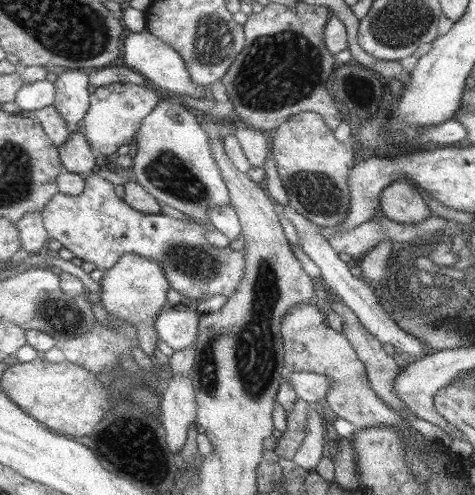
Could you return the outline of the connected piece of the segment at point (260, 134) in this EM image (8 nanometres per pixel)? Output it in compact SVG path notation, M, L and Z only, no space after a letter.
M246 127L233 131L243 155L253 168L263 168L269 154L269 134L254 128Z

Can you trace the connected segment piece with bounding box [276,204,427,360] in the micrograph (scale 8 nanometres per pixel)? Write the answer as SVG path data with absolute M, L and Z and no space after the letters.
M276 204L276 208L277 213L283 213L285 218L289 219L297 229L299 247L319 269L320 276L318 281L322 290L341 300L357 317L360 326L369 332L371 336L374 336L382 345L385 343L391 344L397 352L409 360L417 360L427 354L427 350L424 348L422 342L400 330L396 322L383 309L383 306L377 302L377 298L375 298L375 294L373 294L373 290L371 290L369 284L349 272L350 263L345 263L337 257L337 253L329 246L325 237L321 235L321 231L319 231L317 225L309 222L304 216L297 214L288 204Z

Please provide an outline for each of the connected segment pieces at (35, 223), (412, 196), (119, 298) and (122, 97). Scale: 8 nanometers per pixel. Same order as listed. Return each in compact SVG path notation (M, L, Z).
M43 212L27 213L17 223L21 232L24 255L32 255L45 251L51 236L44 223Z
M404 178L383 187L377 202L382 214L397 224L414 225L434 215L424 201L424 194Z
M127 252L112 269L104 273L101 282L99 285L102 293L97 299L101 301L106 312L130 324L136 332L138 347L145 355L151 354L156 347L157 338L154 320L158 313L168 306L165 295L170 289L170 284L167 283L162 266L152 260L141 258L138 254Z
M112 83L109 86L97 87L91 95L91 106L82 122L84 134L93 150L110 156L121 146L128 145L141 126L142 118L145 118L158 103L158 93L153 87L145 88L127 83Z

